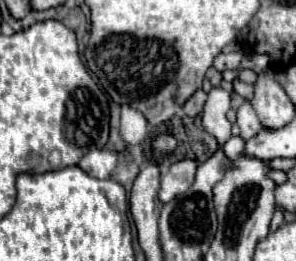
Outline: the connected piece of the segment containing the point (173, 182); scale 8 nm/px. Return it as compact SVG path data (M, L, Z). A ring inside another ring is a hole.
M184 158L184 160L174 162L168 168L168 172L162 176L158 198L162 202L170 202L178 194L186 192L192 186L192 182L194 182L196 168L198 168L198 160L194 160L194 158Z

